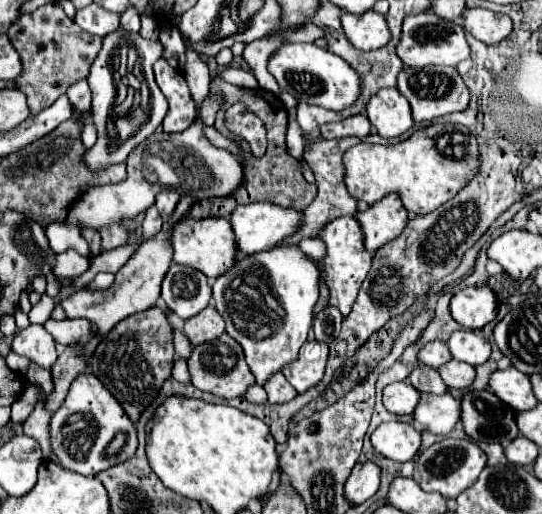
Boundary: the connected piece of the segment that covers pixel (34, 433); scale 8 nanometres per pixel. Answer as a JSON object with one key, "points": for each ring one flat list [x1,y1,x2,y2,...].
{"points":[[42,395,40,401,38,401,38,405,36,405,36,409,32,411,32,415,24,421,24,433,28,433,30,437,34,437,34,439,40,443,40,447,42,447,42,451,44,451,44,459,56,461,56,459,52,457,52,453,50,453,48,423,50,423,50,415,48,415,46,409,44,409,44,395]]}

